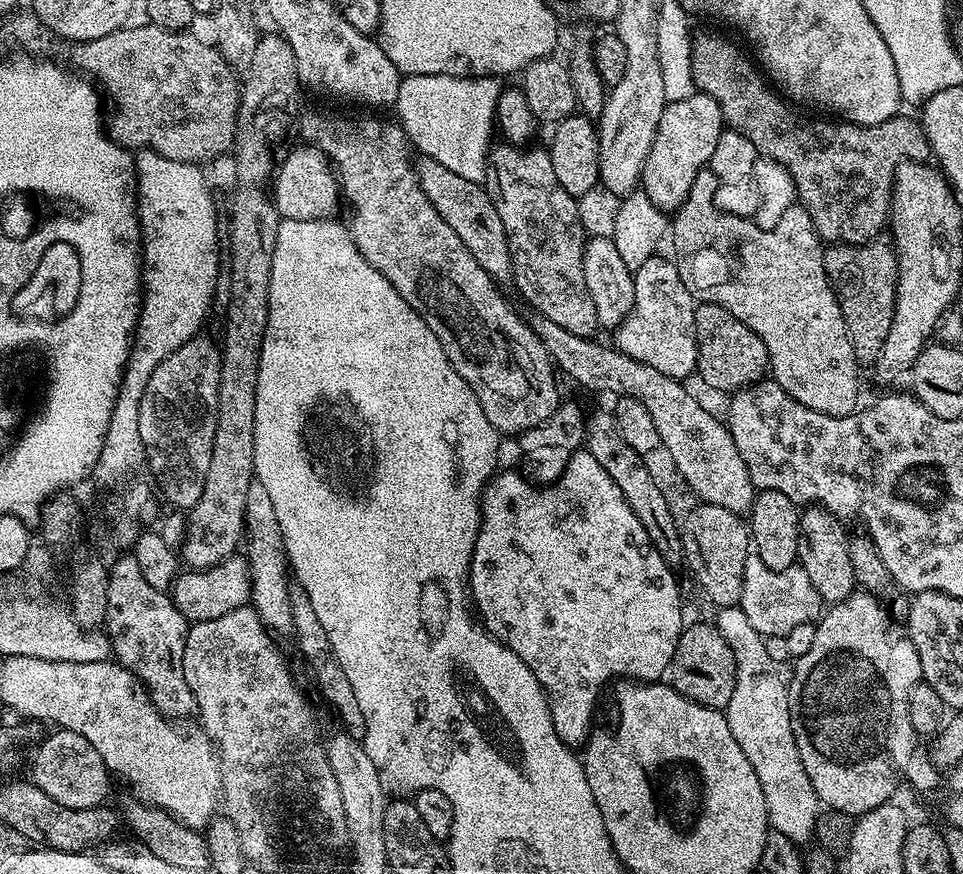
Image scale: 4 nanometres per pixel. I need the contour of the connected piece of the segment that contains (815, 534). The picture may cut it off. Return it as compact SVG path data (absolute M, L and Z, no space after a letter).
M808 506L800 512L800 539L798 554L799 567L806 570L814 590L818 590L821 601L829 605L847 600L857 587L856 568L852 565L852 552L848 549L848 532L845 521L839 520L832 512L822 506Z

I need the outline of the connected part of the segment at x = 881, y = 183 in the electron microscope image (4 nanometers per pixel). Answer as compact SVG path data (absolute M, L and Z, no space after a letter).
M697 35L692 41L692 77L697 89L718 102L725 125L731 131L750 138L759 155L768 156L788 169L798 202L810 214L814 231L820 235L821 241L829 245L865 244L867 240L877 239L881 235L880 227L883 224L885 227L890 216L896 167L905 161L924 162L929 159L928 139L919 119L912 117L911 120L905 114L897 114L877 124L849 124L836 118L811 120L795 112L800 111L795 107L780 104L781 97L774 91L773 85L753 61L752 64L740 53L739 46L724 36Z

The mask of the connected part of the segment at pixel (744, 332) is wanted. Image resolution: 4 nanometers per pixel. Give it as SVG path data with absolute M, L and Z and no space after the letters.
M696 304L696 341L696 372L704 379L705 386L716 392L739 392L741 388L760 383L769 371L768 355L766 346L762 346L762 338L758 338L750 326L738 322L730 310L722 310L722 306Z

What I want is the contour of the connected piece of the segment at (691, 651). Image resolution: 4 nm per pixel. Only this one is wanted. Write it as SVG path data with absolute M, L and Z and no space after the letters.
M689 623L680 633L678 646L674 646L674 658L668 667L666 680L678 694L707 708L724 710L734 691L735 668L734 652L722 638L715 623Z

